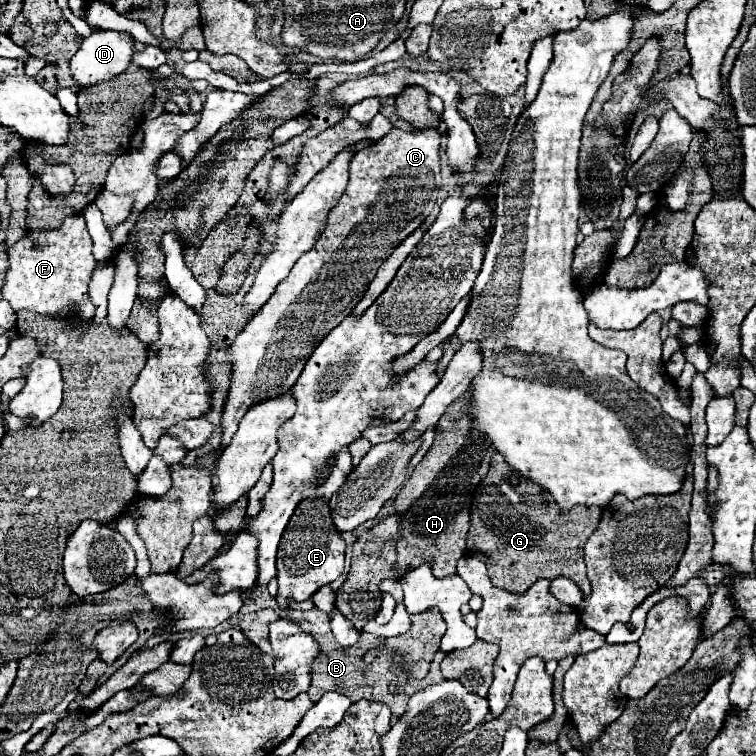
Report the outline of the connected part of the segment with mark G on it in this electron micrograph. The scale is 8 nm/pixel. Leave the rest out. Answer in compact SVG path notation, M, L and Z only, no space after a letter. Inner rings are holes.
M496 453L490 461L488 475L476 487L476 501L470 505L466 553L486 563L488 577L496 587L524 591L526 585L534 583L540 577L546 577L550 581L556 577L570 577L588 597L590 583L586 577L582 549L590 533L598 527L600 513L600 507L590 509L586 505L576 505L570 511L562 513L554 505L552 495L542 491L540 485L536 487L526 479L522 481L522 477L514 479L514 473ZM502 483L512 485L522 501L510 503L510 499L500 489Z

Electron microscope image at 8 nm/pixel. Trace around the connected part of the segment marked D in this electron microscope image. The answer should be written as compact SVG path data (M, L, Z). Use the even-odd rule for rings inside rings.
M98 31L86 37L70 59L72 79L80 89L108 81L128 67L130 53L134 53L134 47L128 33Z

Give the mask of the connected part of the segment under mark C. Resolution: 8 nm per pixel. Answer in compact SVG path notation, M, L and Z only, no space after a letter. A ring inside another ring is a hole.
M422 127L414 131L392 129L374 145L354 153L350 161L348 187L338 199L338 203L330 209L328 225L318 237L314 249L310 249L310 253L304 253L296 261L290 275L276 287L274 295L248 321L248 325L238 333L238 337L228 349L230 389L226 393L222 409L222 445L218 447L220 451L226 449L226 445L236 433L238 421L252 405L280 397L282 393L288 393L292 389L294 381L304 369L304 363L310 359L310 353L314 353L318 341L322 341L322 337L326 337L326 333L330 333L334 325L340 325L340 321L352 313L356 303L366 293L382 261L388 259L392 249L396 249L396 245L400 245L410 233L414 233L430 215L438 197L438 189L442 185L438 145L440 131L436 127Z

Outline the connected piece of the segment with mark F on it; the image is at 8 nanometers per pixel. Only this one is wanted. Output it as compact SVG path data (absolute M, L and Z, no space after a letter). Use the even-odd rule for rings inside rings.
M76 219L74 227L68 231L68 235L58 235L58 229L52 229L50 233L30 231L24 241L18 241L14 247L6 247L8 271L4 275L2 297L16 313L28 309L40 315L58 315L64 307L70 307L70 321L92 321L94 303L88 297L88 283L98 261L92 255L92 239L86 231L84 219Z

